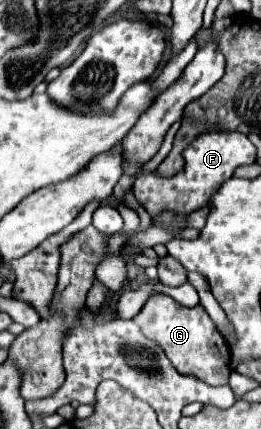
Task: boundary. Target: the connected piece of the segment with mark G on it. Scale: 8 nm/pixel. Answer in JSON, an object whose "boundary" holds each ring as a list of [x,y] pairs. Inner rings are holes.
{"boundary":[[[151,295],[143,309],[133,319],[143,335],[155,341],[181,375],[191,375],[207,385],[227,385],[231,375],[231,349],[225,345],[223,335],[207,315],[203,305],[183,307],[167,295]]]}

